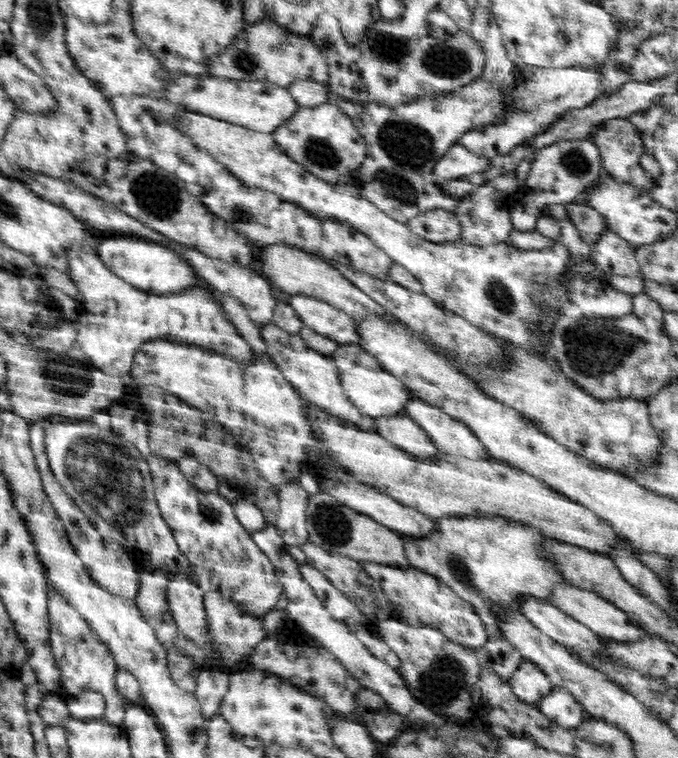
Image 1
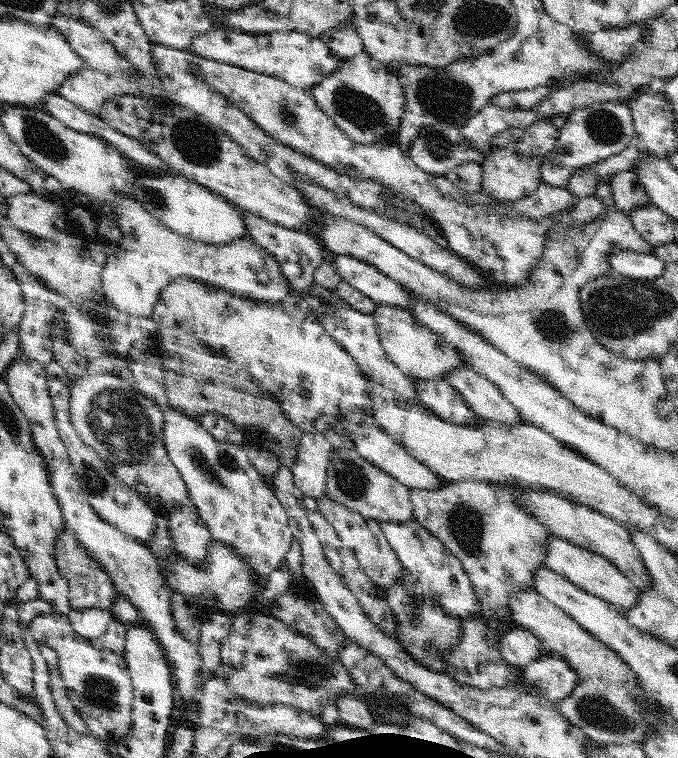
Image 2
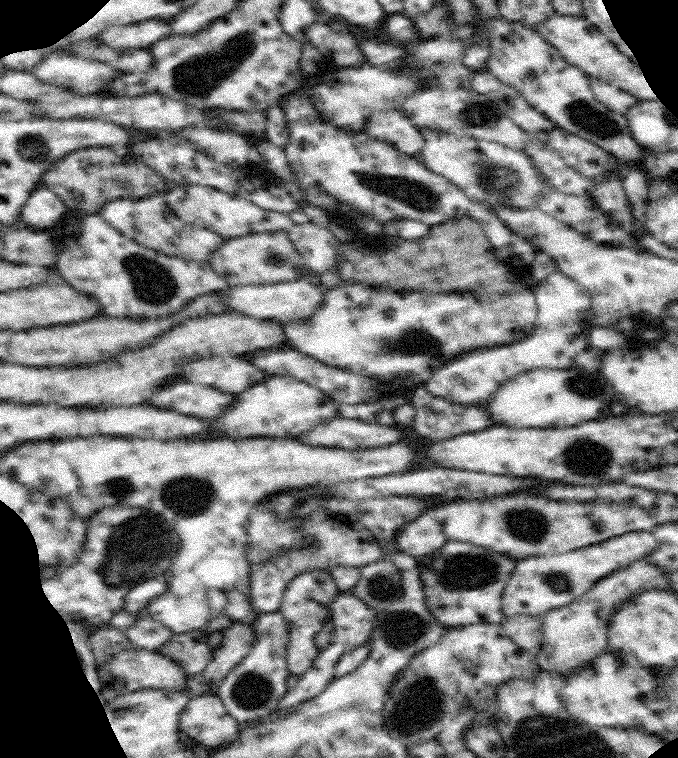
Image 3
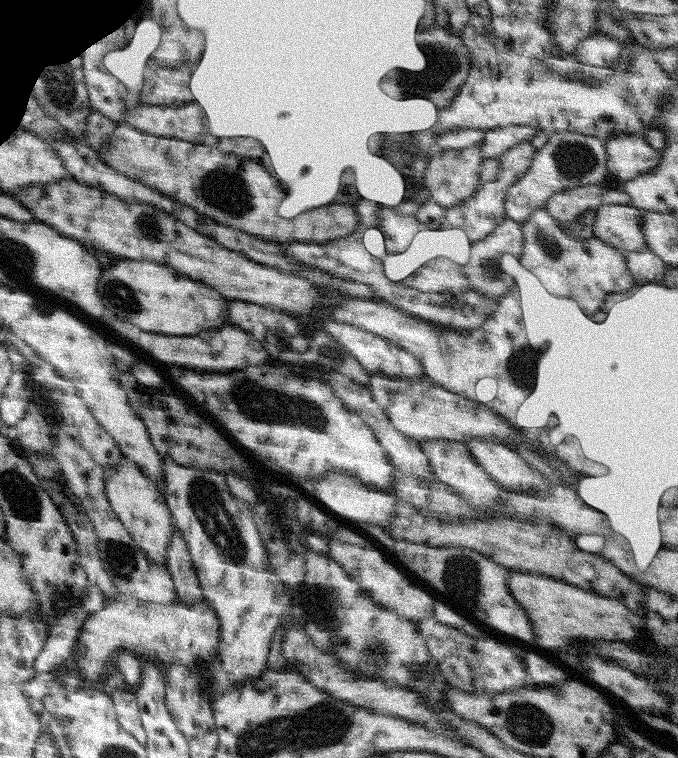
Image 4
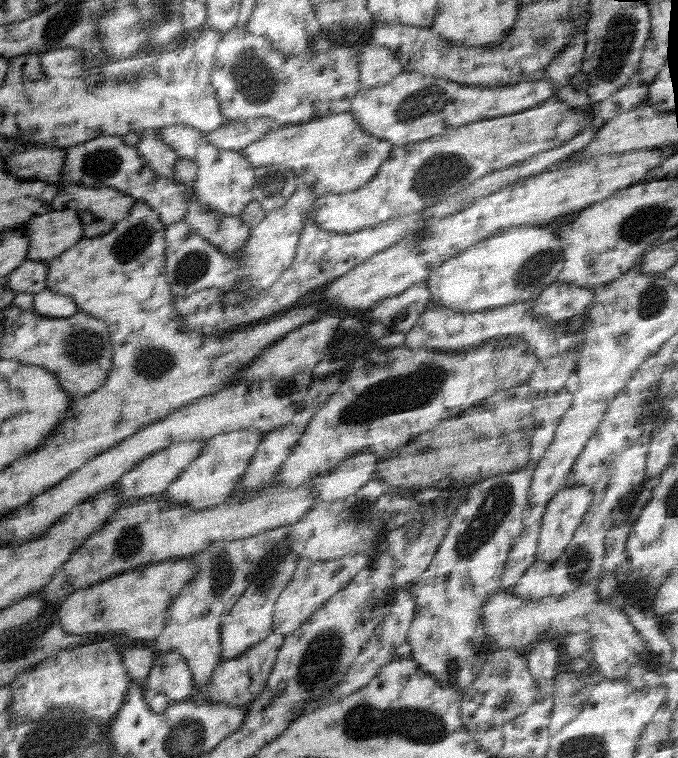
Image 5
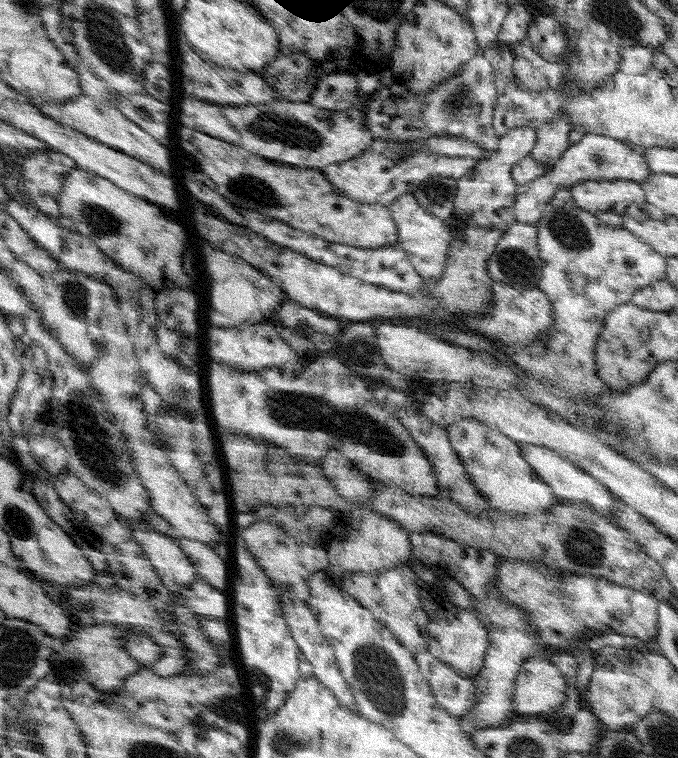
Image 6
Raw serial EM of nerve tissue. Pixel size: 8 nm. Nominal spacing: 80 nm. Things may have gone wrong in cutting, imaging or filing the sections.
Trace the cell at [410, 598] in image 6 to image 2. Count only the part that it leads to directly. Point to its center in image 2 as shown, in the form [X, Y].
[378, 558]

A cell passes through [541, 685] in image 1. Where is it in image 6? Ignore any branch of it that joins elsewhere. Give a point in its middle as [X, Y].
[540, 691]

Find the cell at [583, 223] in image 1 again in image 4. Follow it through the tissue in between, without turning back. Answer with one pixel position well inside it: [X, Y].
[619, 225]

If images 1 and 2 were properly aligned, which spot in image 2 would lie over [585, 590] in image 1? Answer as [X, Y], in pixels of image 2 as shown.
[589, 553]

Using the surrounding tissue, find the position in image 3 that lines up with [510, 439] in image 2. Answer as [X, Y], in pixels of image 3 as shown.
[162, 378]

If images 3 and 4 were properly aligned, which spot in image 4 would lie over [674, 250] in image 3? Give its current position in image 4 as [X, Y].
[3, 340]

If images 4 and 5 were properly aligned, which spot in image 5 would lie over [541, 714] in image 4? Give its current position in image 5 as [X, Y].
[174, 732]

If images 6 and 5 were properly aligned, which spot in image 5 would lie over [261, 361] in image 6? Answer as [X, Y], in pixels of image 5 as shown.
[433, 346]

